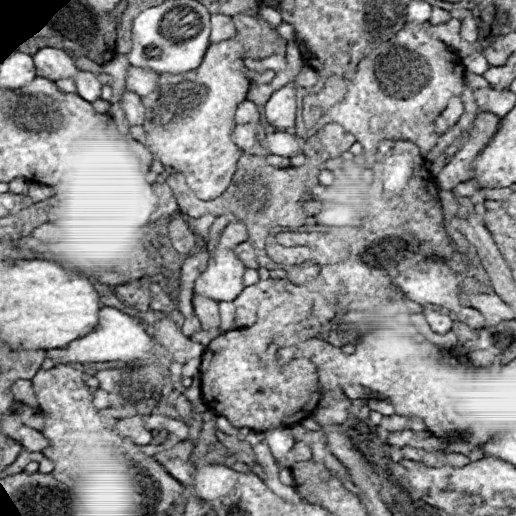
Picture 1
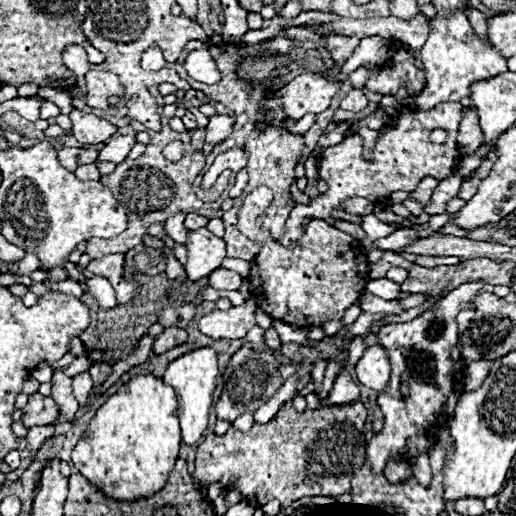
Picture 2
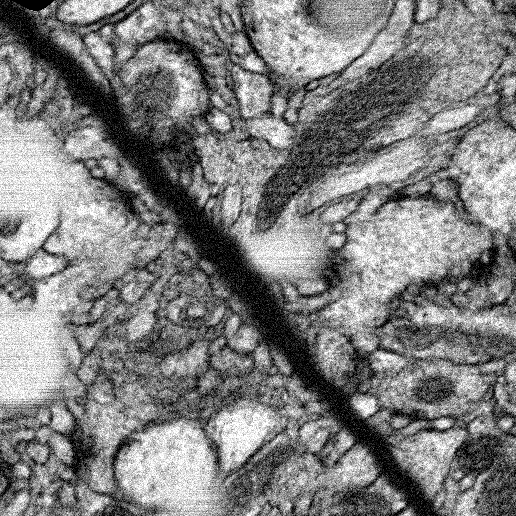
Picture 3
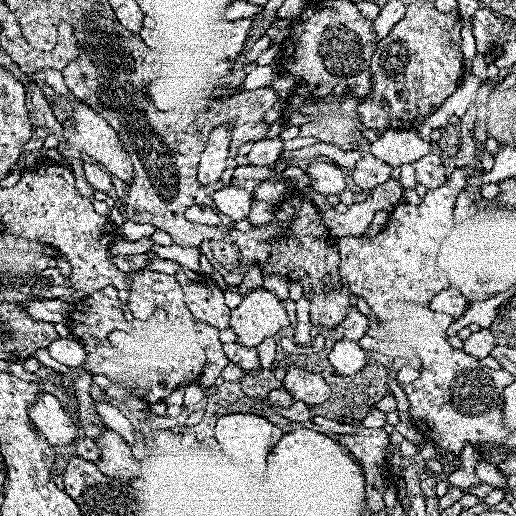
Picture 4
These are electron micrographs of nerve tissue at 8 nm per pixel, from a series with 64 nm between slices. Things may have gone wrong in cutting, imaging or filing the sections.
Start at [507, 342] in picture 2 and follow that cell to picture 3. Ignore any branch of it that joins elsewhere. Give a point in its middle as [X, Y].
[485, 448]

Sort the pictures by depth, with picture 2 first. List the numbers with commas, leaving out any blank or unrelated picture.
2, 1, 4, 3

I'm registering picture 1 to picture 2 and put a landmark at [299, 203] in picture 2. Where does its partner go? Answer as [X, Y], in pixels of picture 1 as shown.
[316, 338]

